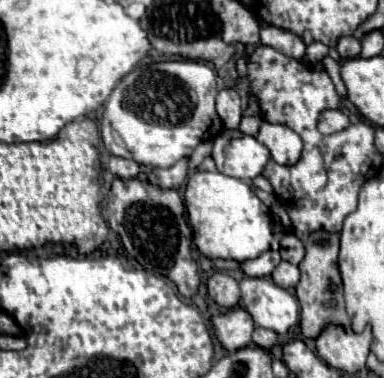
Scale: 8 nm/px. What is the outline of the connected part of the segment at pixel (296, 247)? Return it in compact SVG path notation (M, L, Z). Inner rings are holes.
M286 232L280 240L280 256L290 264L300 264L304 258L304 244L292 232Z

